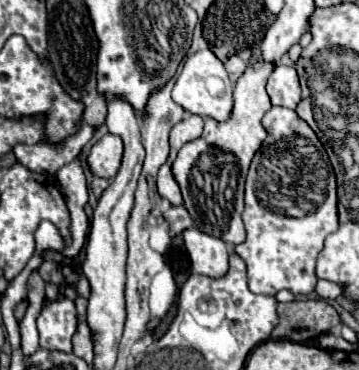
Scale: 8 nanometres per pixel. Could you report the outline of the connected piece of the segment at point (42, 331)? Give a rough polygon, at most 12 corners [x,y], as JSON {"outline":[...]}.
{"outline":[[63,267],[65,299],[45,301],[37,319],[43,349],[71,353],[77,327],[71,285],[81,275]]}

